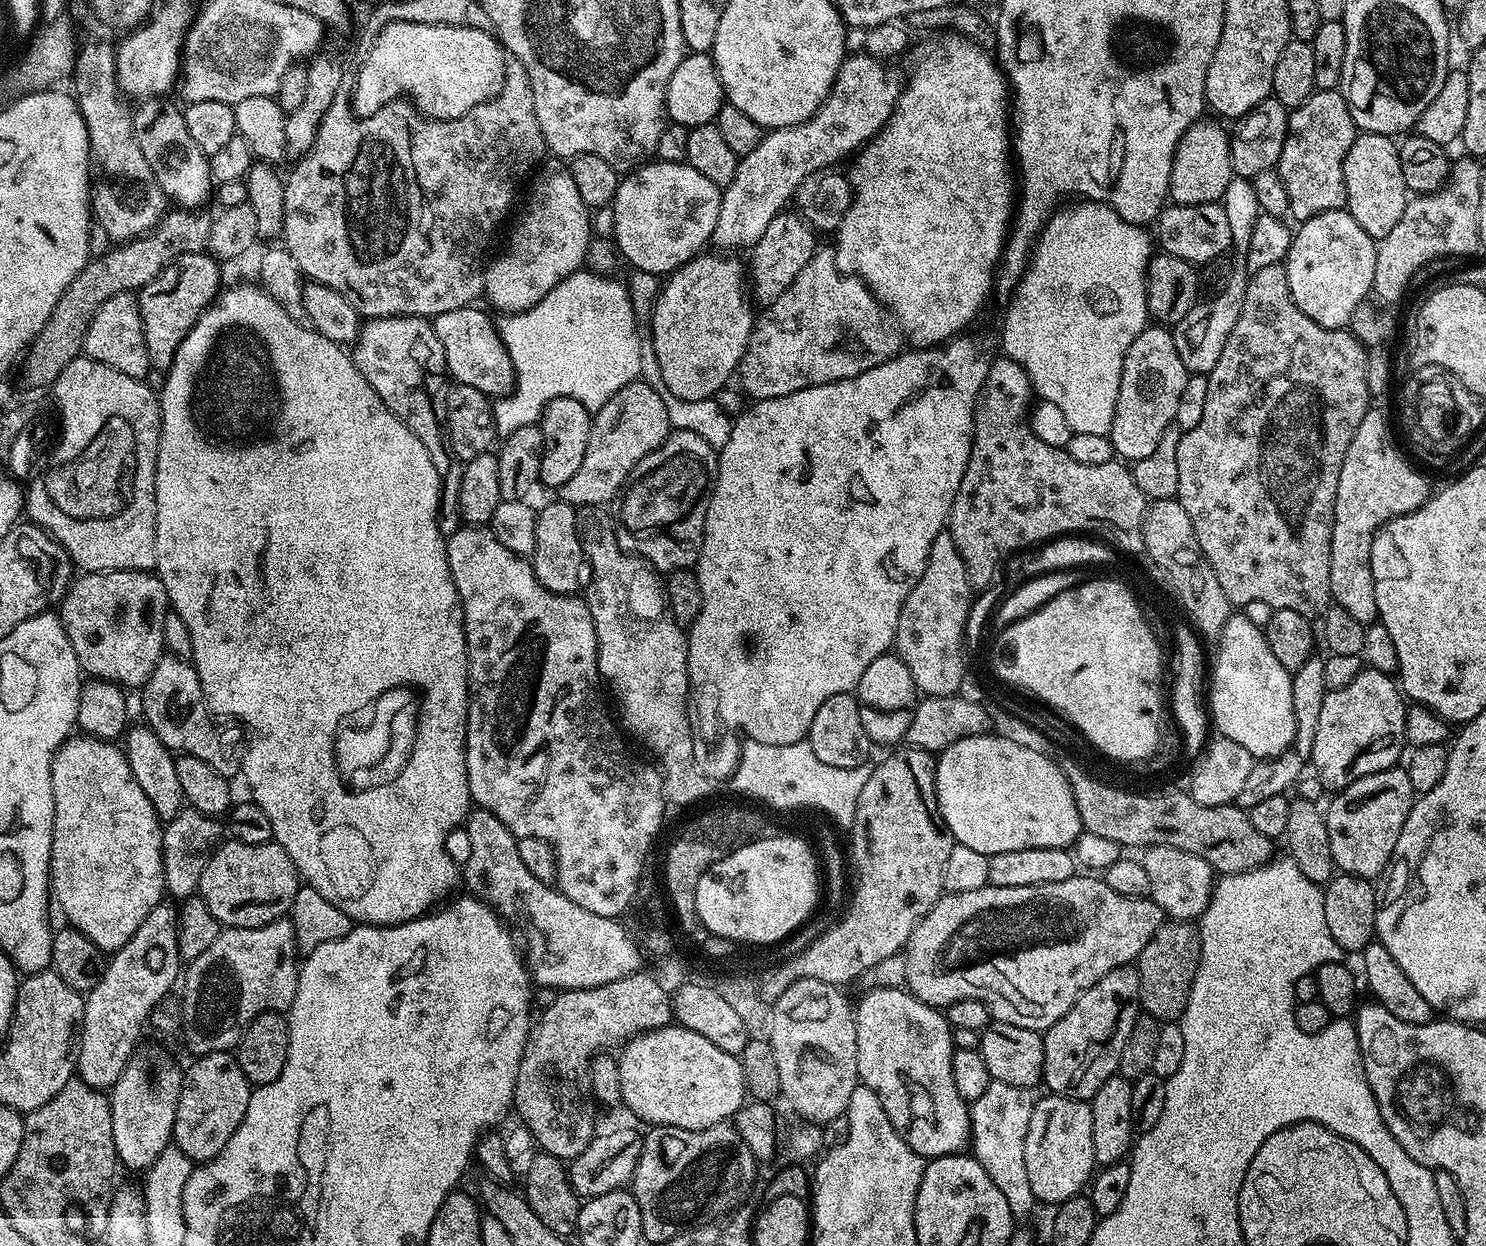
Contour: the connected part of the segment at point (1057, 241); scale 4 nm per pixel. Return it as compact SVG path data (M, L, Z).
M1076 202L1073 208L1061 207L1048 217L1048 221L1041 228L1036 243L1032 249L1032 255L1025 267L1020 283L1016 285L1011 293L1012 301L1008 304L1008 313L1004 316L1004 329L1000 332L1000 340L1004 343L1003 355L1009 360L1018 362L1023 366L1024 373L1028 376L1028 382L1032 385L1032 391L1040 400L1054 402L1058 410L1066 418L1066 426L1078 434L1102 434L1108 436L1112 431L1114 422L1114 406L1118 402L1118 386L1122 378L1122 362L1126 358L1126 350L1130 350L1130 342L1142 334L1144 328L1149 327L1150 317L1148 315L1148 303L1146 302L1146 286L1144 277L1148 275L1148 261L1154 255L1154 240L1148 236L1143 227L1131 224L1122 219L1113 208L1106 204L1095 202Z

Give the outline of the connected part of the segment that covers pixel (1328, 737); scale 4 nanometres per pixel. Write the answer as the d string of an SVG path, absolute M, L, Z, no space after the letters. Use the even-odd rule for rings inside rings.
M1367 666L1361 667L1350 686L1325 695L1310 761L1325 789L1345 788L1358 782L1358 778L1366 778L1366 774L1378 774L1401 763L1406 752L1405 707L1406 697L1399 683L1389 673Z

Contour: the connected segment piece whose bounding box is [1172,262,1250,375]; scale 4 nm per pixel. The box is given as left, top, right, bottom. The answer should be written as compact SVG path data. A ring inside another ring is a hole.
M1242 262L1235 263L1223 290L1203 299L1204 302L1202 300L1194 304L1179 323L1173 325L1175 349L1178 350L1178 356L1190 374L1207 375L1217 365L1222 346L1234 328L1238 315L1241 314L1249 275L1248 268Z

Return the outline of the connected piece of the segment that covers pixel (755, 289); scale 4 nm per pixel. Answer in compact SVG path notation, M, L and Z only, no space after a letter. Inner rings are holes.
M781 210L762 230L762 238L751 245L752 268L750 264L750 292L762 306L775 302L785 290L791 286L794 278L810 262L818 247L817 233L811 224L795 210ZM757 296L757 297L756 297Z

